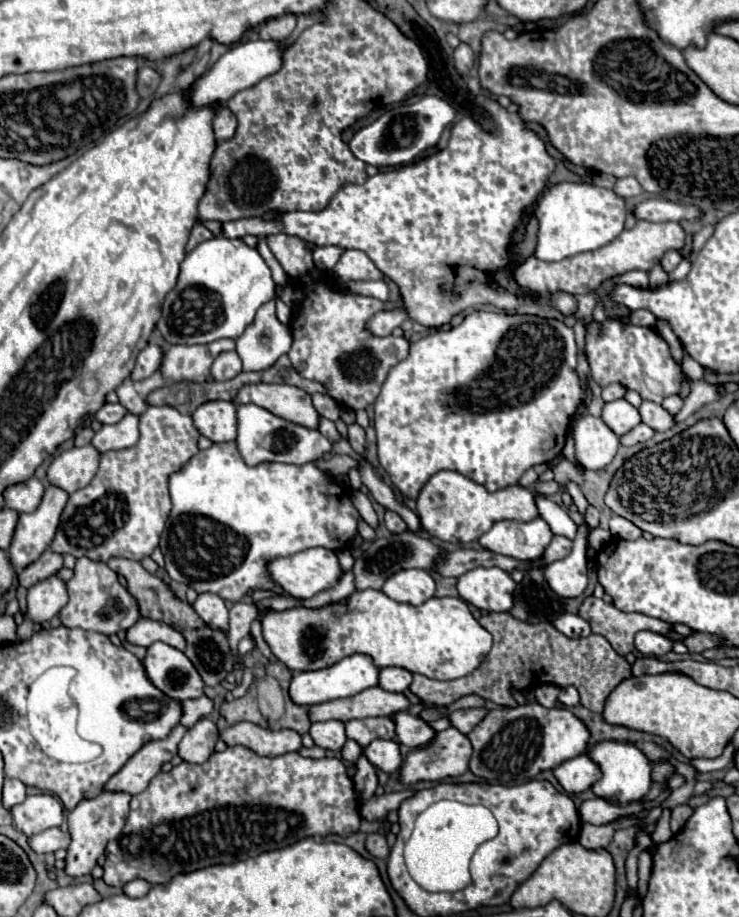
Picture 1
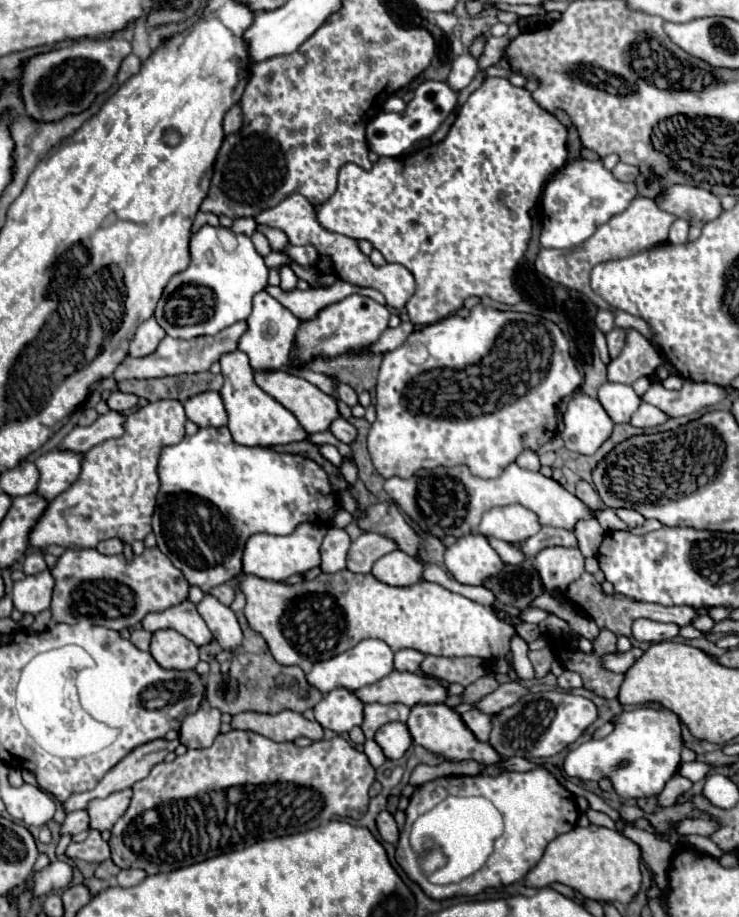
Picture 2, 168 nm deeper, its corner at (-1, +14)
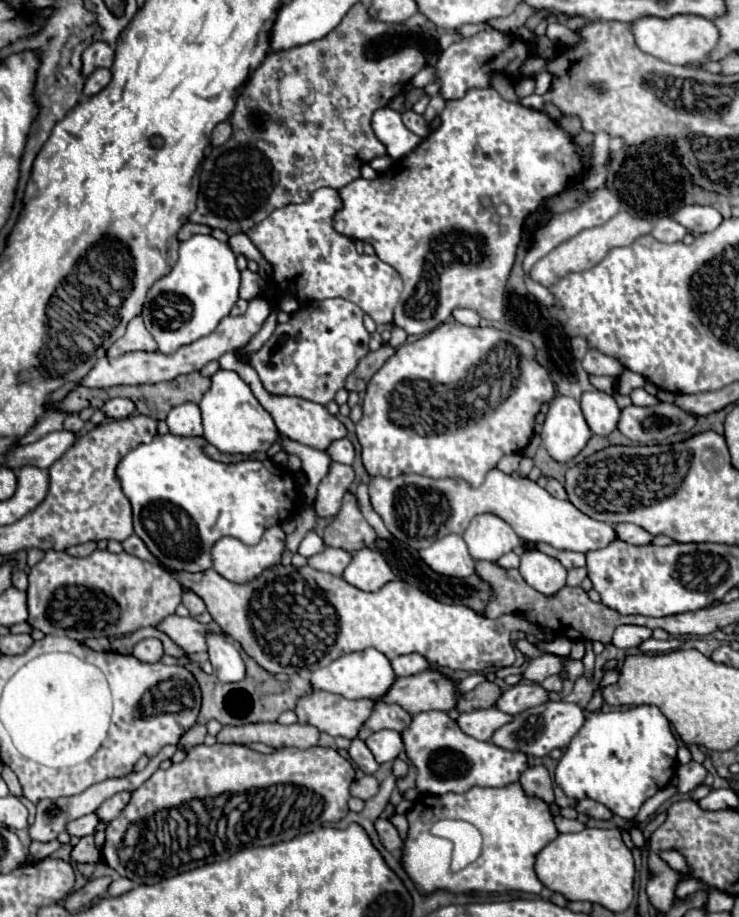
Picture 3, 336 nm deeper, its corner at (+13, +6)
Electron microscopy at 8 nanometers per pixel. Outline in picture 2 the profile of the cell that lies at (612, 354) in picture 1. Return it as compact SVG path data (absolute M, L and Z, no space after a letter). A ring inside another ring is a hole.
M615 327L613 331L607 333L607 347L609 347L609 357L611 359L615 359L623 351L625 339L627 339L627 331L623 327Z

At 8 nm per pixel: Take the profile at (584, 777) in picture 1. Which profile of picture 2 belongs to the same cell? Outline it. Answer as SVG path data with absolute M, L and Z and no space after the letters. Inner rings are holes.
M643 707L621 713L615 717L615 723L615 731L607 737L585 741L571 749L563 761L563 771L569 777L577 777L581 781L599 781L601 777L609 777L617 795L621 797L639 799L659 795L663 785L675 775L679 767L679 753L683 749L679 717L667 709L655 711ZM621 761L627 761L629 765L619 767Z

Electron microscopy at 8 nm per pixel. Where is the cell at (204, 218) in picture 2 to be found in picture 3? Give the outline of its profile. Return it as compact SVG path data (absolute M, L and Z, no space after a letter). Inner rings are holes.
M187 221L187 223L181 227L181 231L177 233L177 239L179 239L179 241L185 241L185 239L197 235L197 233L211 233L211 229L209 229L207 225L197 225L197 223Z

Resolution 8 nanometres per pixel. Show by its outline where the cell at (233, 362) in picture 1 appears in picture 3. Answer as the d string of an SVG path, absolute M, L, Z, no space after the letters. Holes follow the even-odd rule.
M219 369L211 377L211 381L213 381L211 389L199 403L205 441L215 445L221 453L243 453L243 455L257 451L265 453L279 435L273 417L261 407L261 403L255 399L251 389L241 381L241 377L237 377L237 373Z

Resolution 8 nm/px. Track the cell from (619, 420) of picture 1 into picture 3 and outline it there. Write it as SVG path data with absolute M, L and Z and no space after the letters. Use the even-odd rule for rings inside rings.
M587 391L581 397L581 411L585 415L585 421L589 429L595 435L609 435L619 421L619 407L613 399L613 395L601 393L601 391Z

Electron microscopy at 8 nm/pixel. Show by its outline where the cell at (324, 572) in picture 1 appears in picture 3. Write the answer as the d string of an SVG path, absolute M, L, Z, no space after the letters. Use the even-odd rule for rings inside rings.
M269 527L263 533L263 539L257 545L245 545L233 537L223 537L217 543L213 543L211 547L211 561L213 561L213 569L223 575L225 579L233 581L233 583L241 583L241 581L251 581L253 577L261 575L263 569L269 569L277 563L281 563L281 551L285 549L285 533L281 531L281 527Z

